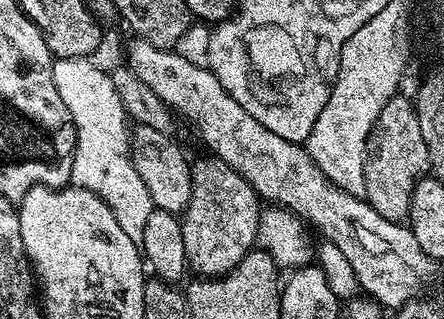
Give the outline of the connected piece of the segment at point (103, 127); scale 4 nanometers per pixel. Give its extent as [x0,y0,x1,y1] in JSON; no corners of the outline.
[52,58,153,247]

